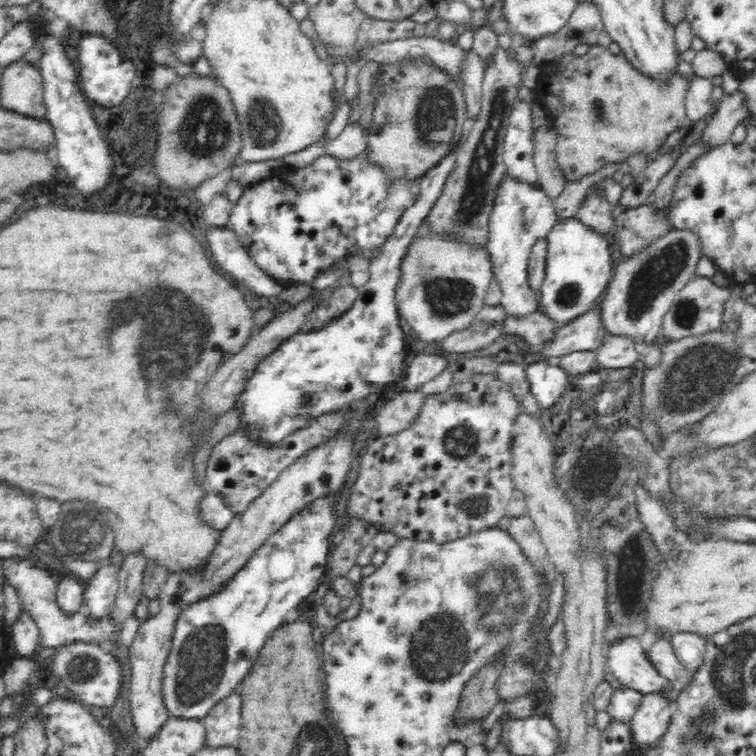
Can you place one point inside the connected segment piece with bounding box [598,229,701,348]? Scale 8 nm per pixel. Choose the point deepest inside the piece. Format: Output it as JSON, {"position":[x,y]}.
{"position":[643,286]}

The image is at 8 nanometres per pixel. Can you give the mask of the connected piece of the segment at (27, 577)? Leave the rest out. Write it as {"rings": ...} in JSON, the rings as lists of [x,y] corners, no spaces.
{"rings":[[[12,558],[2,559],[3,575],[9,585],[18,593],[22,608],[26,609],[36,621],[39,628],[39,645],[41,647],[56,648],[67,646],[76,642],[86,642],[99,644],[102,640],[110,642],[121,642],[118,632],[123,623],[118,623],[113,616],[104,616],[96,619],[90,616],[84,608],[82,611],[70,614],[58,607],[57,582],[56,577],[47,569],[41,569],[34,565],[33,560],[13,560]]]}

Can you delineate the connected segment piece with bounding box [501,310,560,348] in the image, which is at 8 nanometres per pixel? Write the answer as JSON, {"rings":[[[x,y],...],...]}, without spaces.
{"rings":[[[540,310],[524,314],[524,316],[507,315],[508,318],[504,320],[504,328],[502,328],[501,340],[508,338],[508,334],[514,334],[535,348],[544,345],[546,340],[550,340],[554,330],[560,326],[554,324],[554,321],[544,316]]]}

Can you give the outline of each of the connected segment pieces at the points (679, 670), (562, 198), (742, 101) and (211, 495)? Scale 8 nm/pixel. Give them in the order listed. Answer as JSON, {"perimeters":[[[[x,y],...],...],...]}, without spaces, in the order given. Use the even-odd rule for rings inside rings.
{"perimeters":[[[[659,637],[657,642],[652,644],[650,650],[645,650],[647,660],[652,663],[654,669],[658,670],[660,676],[669,680],[669,684],[679,692],[686,682],[690,680],[692,672],[689,672],[673,652],[669,637]]],[[[611,163],[610,166],[605,166],[595,174],[582,178],[582,180],[567,182],[563,193],[558,198],[553,199],[559,220],[574,217],[582,200],[584,200],[584,196],[586,196],[586,190],[590,186],[601,183],[604,179],[612,178],[617,169],[618,164]]],[[[740,90],[734,91],[731,96],[716,104],[712,119],[709,120],[699,142],[705,148],[704,154],[713,147],[729,142],[736,126],[744,122],[748,116],[746,98]]],[[[206,488],[198,502],[198,517],[204,527],[222,532],[234,519],[236,513],[231,509],[225,496],[218,491]]]]}

